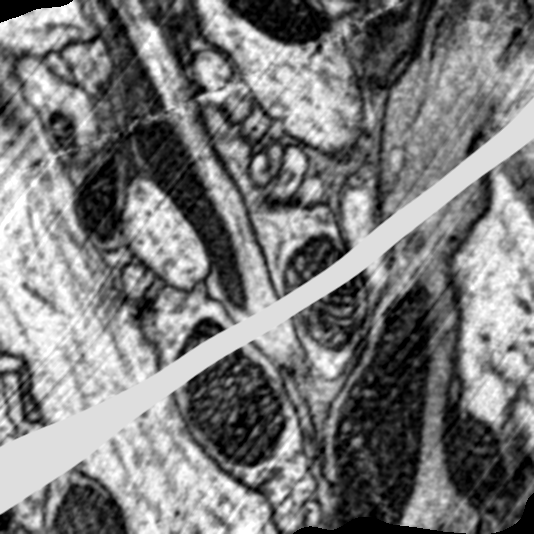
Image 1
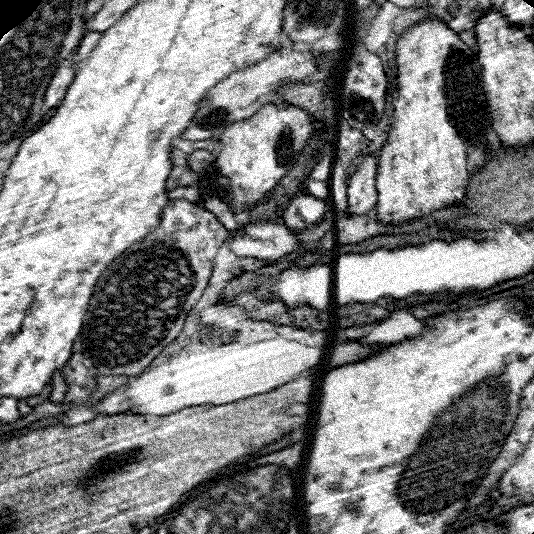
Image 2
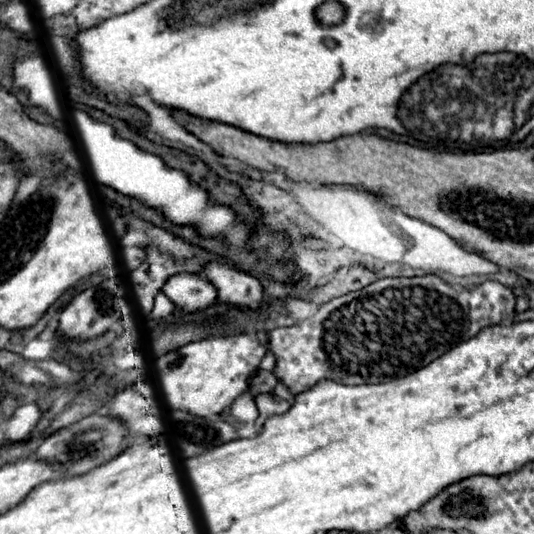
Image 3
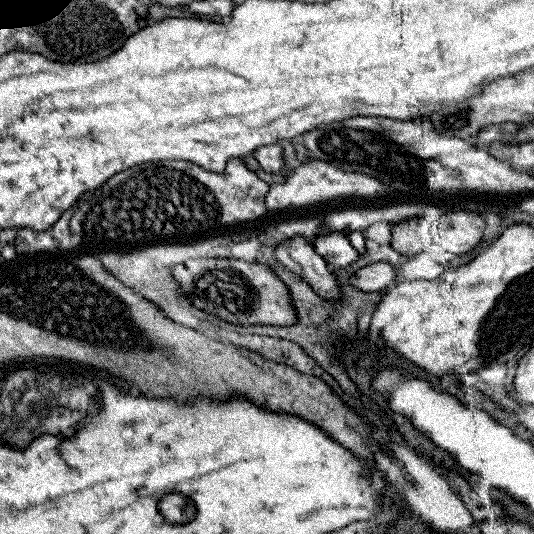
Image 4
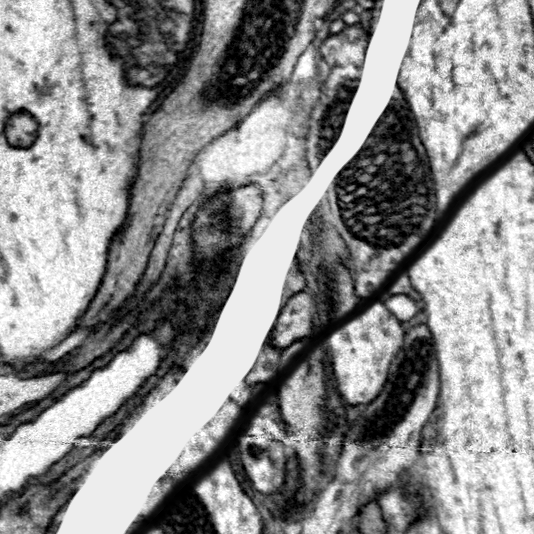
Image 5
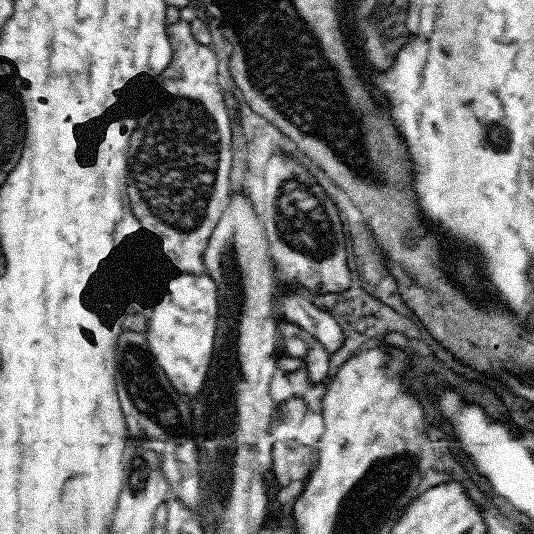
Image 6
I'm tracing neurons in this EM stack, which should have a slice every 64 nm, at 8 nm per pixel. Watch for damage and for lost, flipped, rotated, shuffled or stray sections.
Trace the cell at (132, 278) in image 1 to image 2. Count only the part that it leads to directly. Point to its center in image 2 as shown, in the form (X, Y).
(182, 174)

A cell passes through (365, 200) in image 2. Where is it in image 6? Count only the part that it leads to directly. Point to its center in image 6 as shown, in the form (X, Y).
(316, 362)

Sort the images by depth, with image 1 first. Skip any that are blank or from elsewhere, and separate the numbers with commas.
1, 6, 4, 5, 3, 2

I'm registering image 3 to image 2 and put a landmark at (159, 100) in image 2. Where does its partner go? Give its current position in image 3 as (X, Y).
(235, 484)

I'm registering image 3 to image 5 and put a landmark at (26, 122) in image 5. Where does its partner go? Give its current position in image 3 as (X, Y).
(338, 15)

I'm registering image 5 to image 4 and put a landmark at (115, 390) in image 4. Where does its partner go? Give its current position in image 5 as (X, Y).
(148, 93)

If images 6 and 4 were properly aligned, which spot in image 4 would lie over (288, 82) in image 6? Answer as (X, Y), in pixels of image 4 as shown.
(85, 299)

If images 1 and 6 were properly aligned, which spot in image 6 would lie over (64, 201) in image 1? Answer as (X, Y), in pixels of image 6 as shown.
(110, 397)

